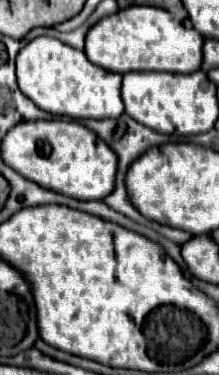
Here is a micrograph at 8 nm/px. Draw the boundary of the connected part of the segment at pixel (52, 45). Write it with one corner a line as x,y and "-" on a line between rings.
36,37
20,49
16,57
16,77
20,91
48,113
82,119
106,119
124,113
124,103
120,99
122,75
96,67
88,61
84,51
78,51
54,37

